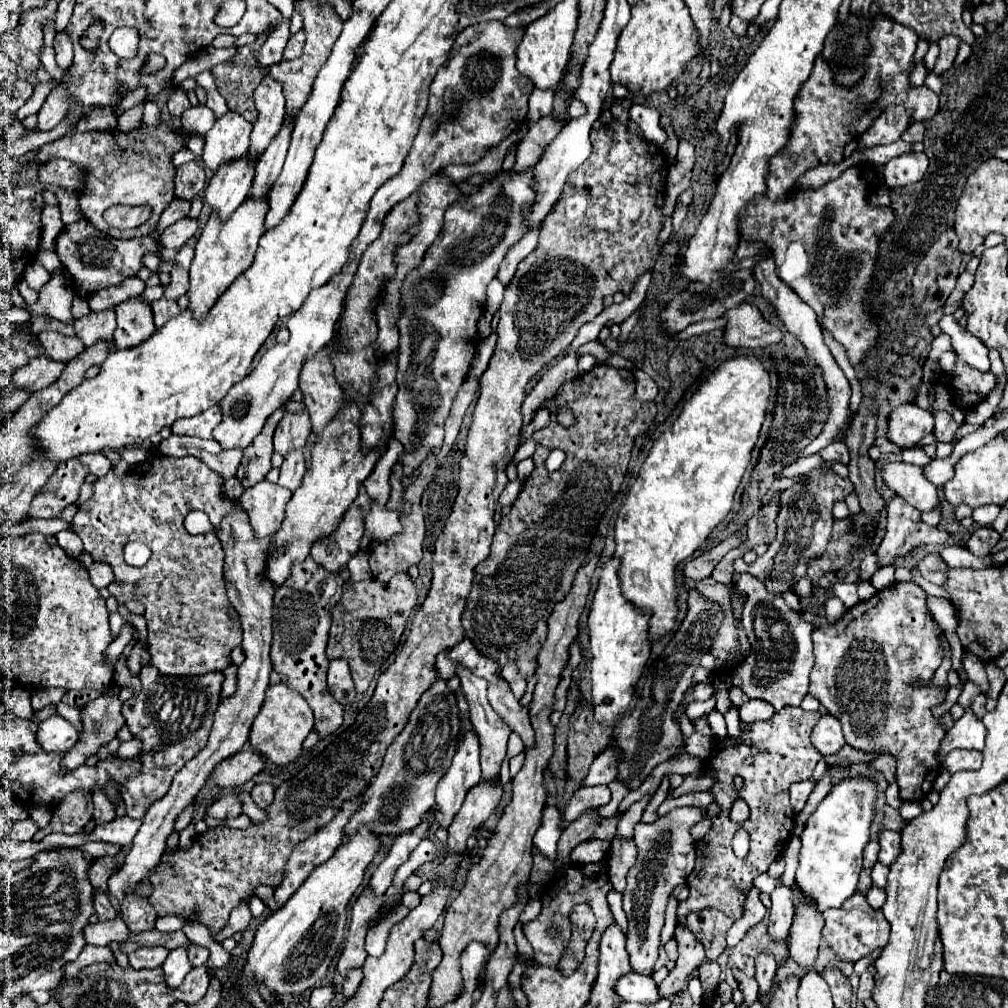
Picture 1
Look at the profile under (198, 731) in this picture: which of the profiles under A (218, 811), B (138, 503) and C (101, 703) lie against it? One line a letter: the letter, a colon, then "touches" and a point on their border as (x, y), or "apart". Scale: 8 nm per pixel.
A: apart
B: touches (181, 675)
C: touches (122, 714)

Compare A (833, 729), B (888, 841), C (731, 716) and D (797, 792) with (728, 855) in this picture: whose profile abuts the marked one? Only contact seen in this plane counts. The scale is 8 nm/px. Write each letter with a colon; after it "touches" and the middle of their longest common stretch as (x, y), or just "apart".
A: touches (810, 737)
B: apart
C: touches (735, 737)
D: touches (789, 793)

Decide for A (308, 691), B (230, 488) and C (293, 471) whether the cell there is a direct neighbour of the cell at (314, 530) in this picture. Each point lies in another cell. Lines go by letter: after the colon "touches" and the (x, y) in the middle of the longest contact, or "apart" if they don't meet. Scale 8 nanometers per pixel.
A: touches (290, 570)
B: apart
C: touches (301, 483)

